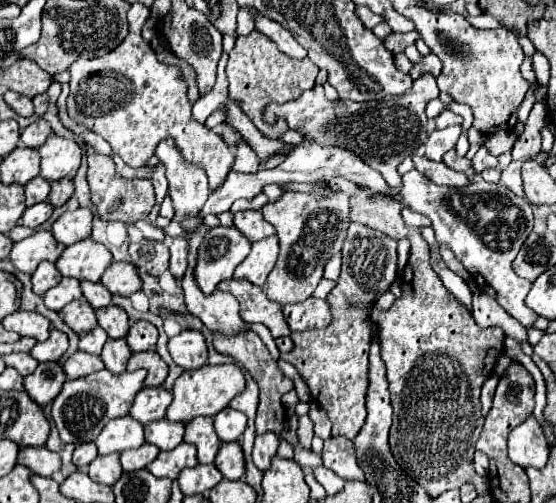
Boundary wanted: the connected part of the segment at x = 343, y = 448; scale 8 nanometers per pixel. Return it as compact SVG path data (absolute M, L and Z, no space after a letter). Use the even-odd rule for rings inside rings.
M329 437L325 439L325 447L323 447L323 465L331 471L335 471L339 477L347 479L363 479L363 471L357 465L355 459L355 451L353 451L353 443L347 437Z

